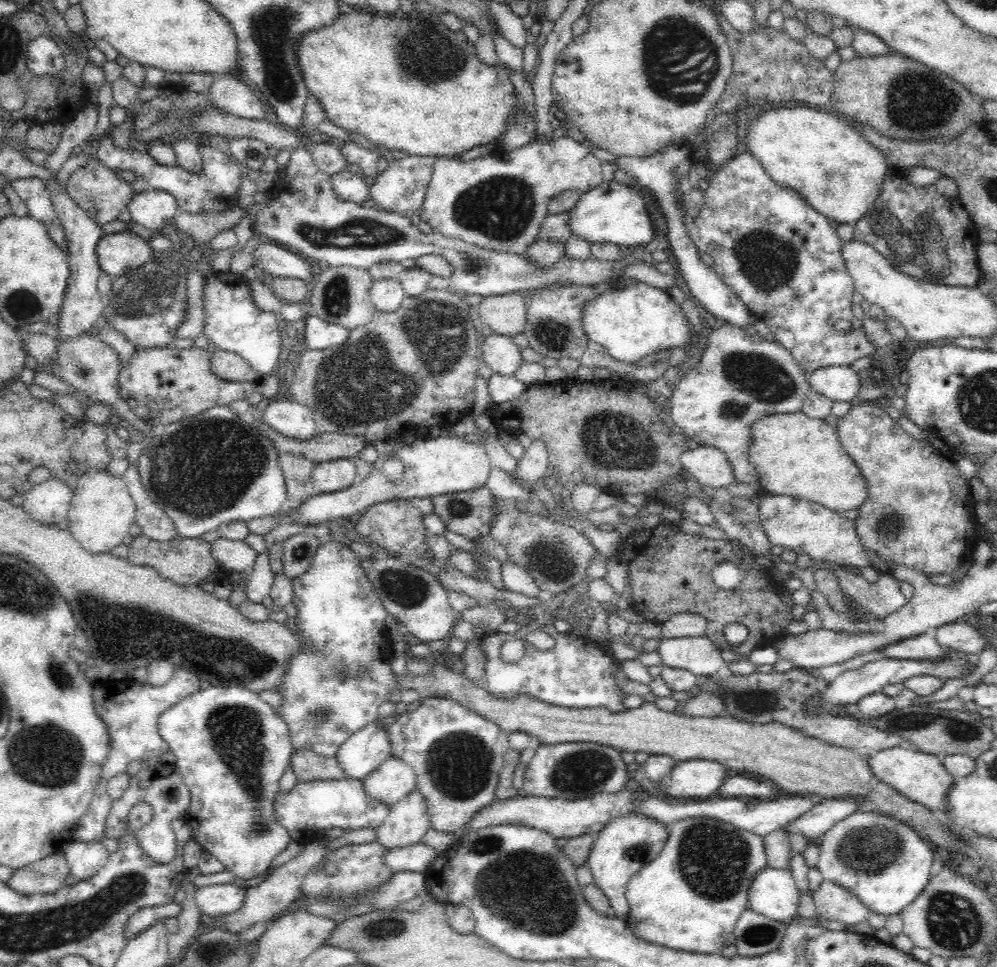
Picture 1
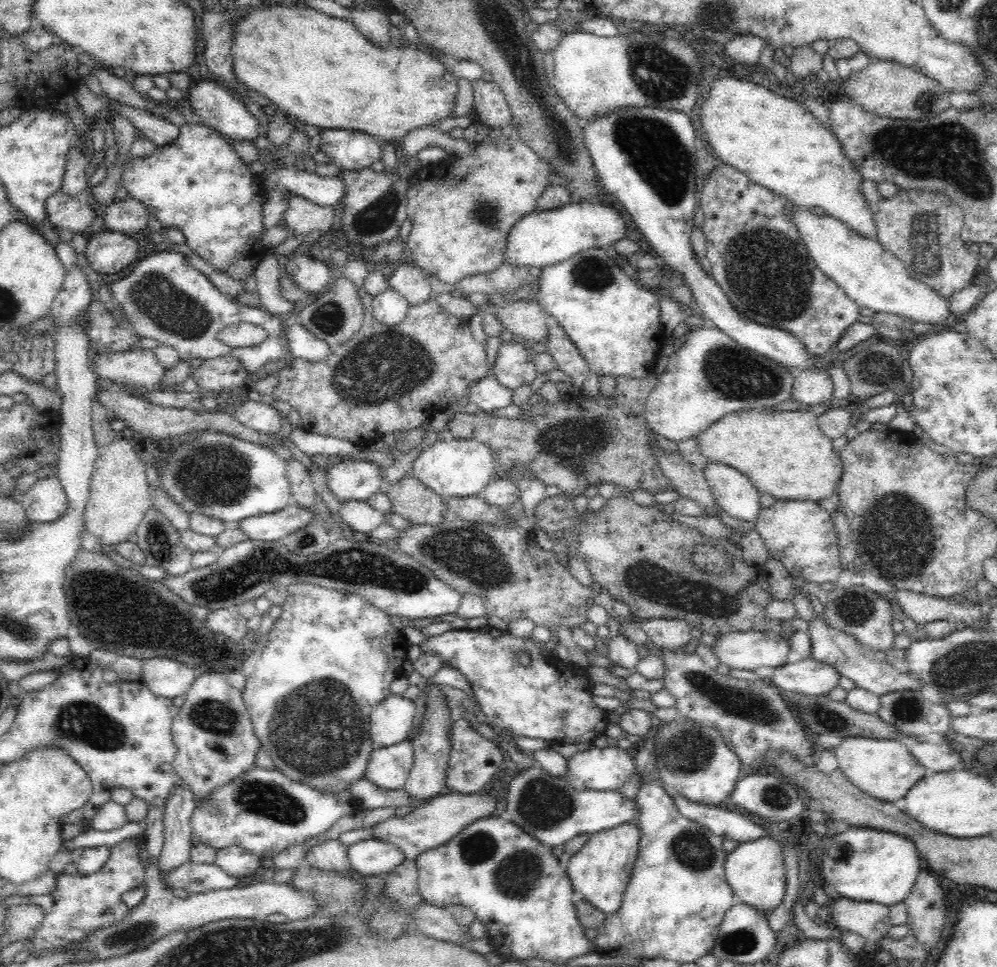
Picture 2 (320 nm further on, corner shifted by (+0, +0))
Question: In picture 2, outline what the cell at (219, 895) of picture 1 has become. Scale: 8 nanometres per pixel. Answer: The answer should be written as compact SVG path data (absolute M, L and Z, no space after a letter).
M192 859L172 870L160 872L160 879L170 888L184 888L188 894L238 886L238 877L226 874L215 864L194 862Z

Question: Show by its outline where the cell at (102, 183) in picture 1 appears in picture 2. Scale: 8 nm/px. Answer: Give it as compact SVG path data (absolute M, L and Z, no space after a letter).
M60 190L46 198L44 208L48 222L60 232L69 230L74 234L86 233L90 222L96 218L94 207L90 205L86 194L82 194L80 198L70 198Z

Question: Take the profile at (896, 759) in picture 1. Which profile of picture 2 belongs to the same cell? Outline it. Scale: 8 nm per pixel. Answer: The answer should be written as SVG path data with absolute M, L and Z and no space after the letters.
M842 736L832 749L820 750L818 756L836 758L838 769L862 792L881 801L904 798L912 784L924 777L924 767L914 759L908 750L908 742L888 738L868 738L867 736Z

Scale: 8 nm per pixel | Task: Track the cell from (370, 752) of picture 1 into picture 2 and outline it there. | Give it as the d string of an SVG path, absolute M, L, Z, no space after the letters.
M394 693L376 704L370 716L374 748L390 746L408 739L414 711L414 701Z

